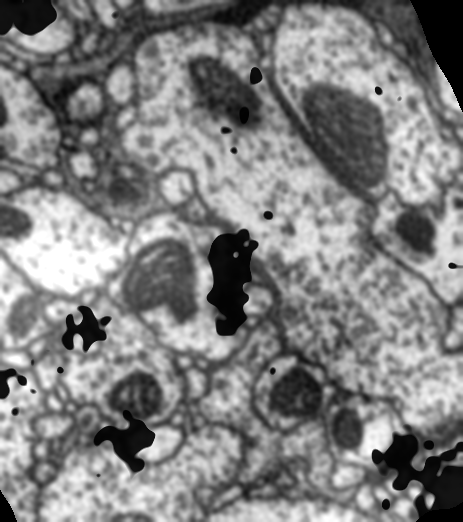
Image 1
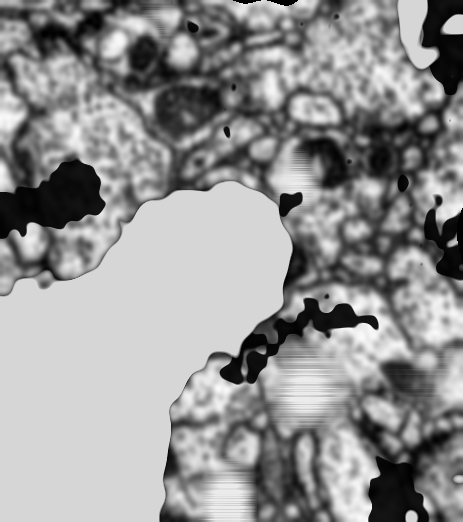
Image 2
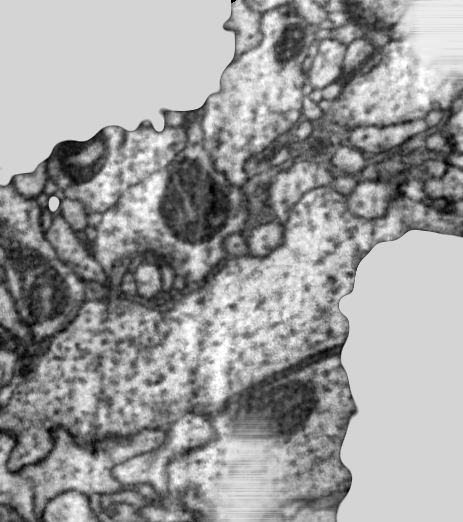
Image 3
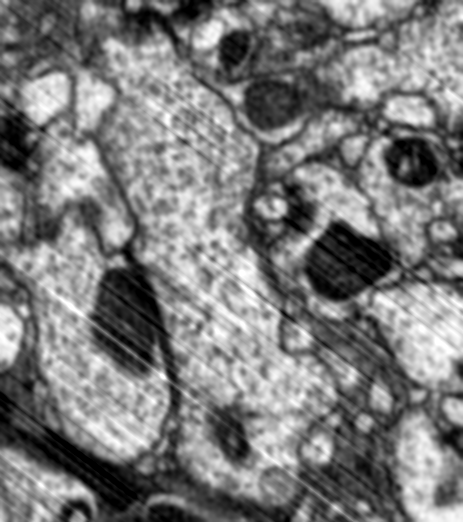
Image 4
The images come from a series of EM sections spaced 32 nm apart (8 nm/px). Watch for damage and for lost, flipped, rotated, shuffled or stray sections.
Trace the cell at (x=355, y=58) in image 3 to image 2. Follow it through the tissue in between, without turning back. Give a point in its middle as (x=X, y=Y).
(x=390, y=443)

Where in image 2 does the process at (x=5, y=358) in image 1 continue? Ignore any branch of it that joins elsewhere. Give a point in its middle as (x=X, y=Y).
(x=416, y=235)

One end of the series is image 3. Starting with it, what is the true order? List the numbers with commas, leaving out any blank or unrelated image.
3, 2, 4, 1

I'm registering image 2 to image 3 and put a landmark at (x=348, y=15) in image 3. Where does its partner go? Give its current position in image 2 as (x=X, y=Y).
(x=430, y=440)

